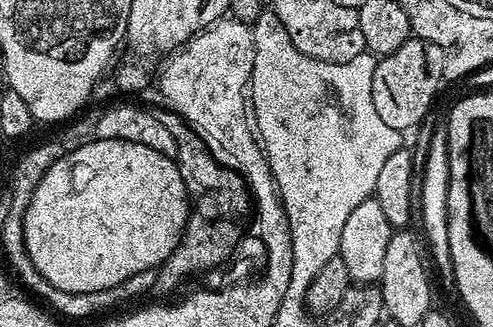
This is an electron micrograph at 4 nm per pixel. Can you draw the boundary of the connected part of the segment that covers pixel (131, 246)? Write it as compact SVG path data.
M93 138L81 141L79 144L73 145L69 150L72 150L69 154L68 151L61 153L60 157L52 161L46 176L42 176L38 188L34 188L34 196L24 213L22 250L23 253L30 256L32 266L38 268L38 272L54 288L58 288L62 292L74 293L98 292L100 289L112 288L130 279L130 276L137 275L138 272L159 268L174 252L180 239L184 236L184 229L188 223L190 199L186 184L182 180L182 172L177 159L156 152L154 149L145 146L145 144L134 143L128 139L98 140Z

